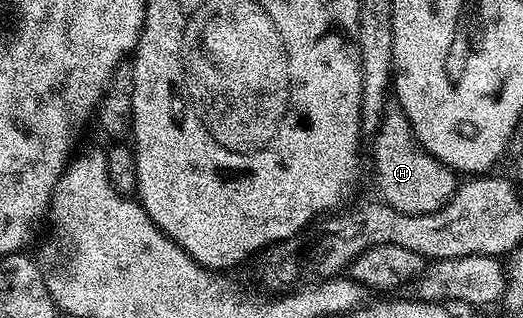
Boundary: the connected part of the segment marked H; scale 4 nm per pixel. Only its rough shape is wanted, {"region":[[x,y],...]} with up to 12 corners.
{"region":[[387,109],[374,142],[381,202],[435,211],[459,176]]}

